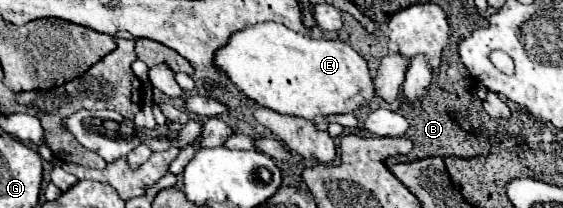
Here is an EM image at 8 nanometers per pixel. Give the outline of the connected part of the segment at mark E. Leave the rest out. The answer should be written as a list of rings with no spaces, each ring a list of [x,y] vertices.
[[[260,23],[234,33],[226,47],[218,49],[214,65],[258,105],[304,119],[352,113],[374,97],[370,67],[348,43],[312,39],[280,23]]]

